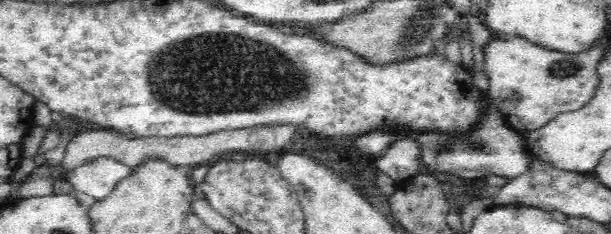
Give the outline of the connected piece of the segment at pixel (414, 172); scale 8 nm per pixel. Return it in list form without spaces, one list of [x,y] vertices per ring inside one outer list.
[[[408,139],[408,143],[396,143],[396,147],[388,149],[388,155],[379,156],[376,170],[396,183],[412,179],[423,171],[418,155],[419,147],[415,141]]]

